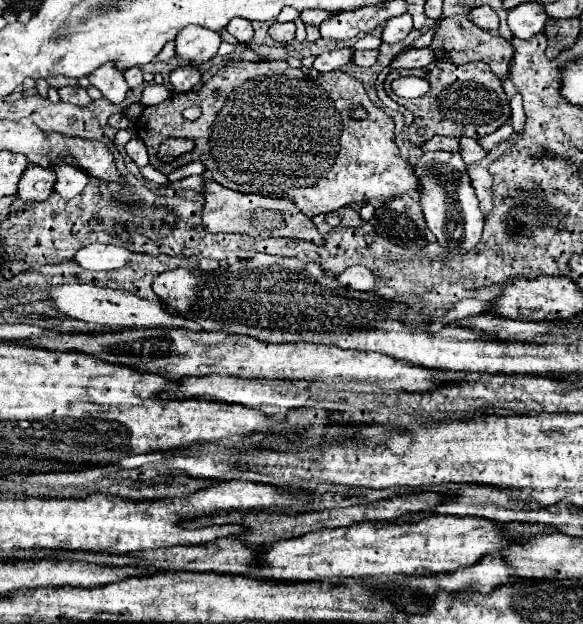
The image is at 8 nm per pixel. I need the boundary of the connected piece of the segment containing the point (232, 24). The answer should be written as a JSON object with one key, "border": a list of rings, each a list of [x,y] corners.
{"border":[[[232,18],[226,26],[226,30],[240,42],[240,44],[248,44],[254,36],[254,30],[252,30],[252,24],[244,18]]]}

